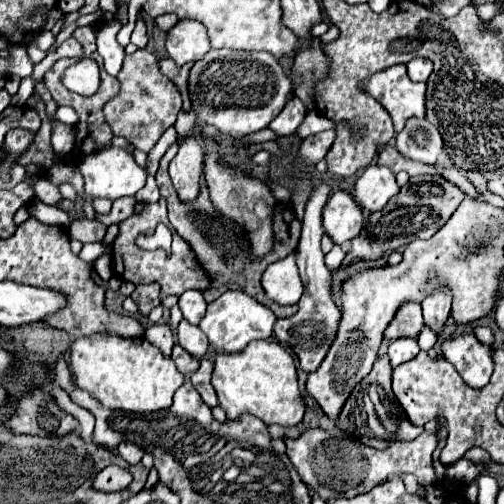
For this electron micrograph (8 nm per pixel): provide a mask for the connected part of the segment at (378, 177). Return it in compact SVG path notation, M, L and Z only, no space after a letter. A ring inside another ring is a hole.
M372 165L358 177L354 187L354 199L362 209L372 213L380 211L394 195L398 195L398 191L400 187L390 169Z

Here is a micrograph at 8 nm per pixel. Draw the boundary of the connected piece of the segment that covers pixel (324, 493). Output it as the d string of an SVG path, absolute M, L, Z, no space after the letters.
M312 429L302 433L298 439L286 439L288 457L296 471L300 473L302 481L314 489L316 495L322 499L330 497L356 497L360 493L370 491L372 487L386 481L386 477L394 473L412 473L416 475L418 483L436 483L436 471L432 467L432 451L438 444L438 438L434 433L424 431L418 439L410 443L392 443L388 449L378 451L372 447L366 447L358 441L348 439L346 433L332 429Z

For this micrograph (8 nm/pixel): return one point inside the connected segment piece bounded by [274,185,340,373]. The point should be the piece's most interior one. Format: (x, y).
(309, 332)

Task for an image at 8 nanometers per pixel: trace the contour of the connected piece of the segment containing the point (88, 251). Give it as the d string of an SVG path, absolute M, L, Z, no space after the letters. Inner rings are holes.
M96 241L96 243L86 243L80 251L80 257L88 263L96 263L96 259L100 259L102 255L106 253L112 253L112 245L106 245L102 241Z

